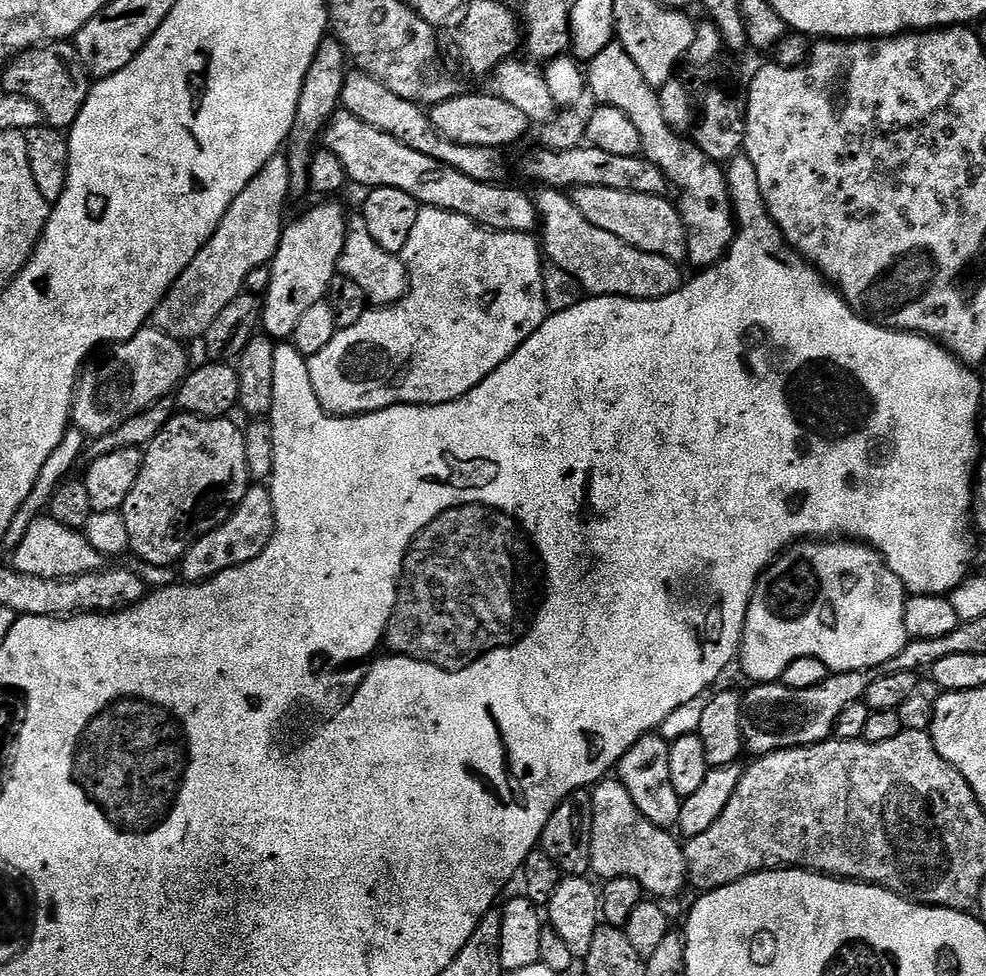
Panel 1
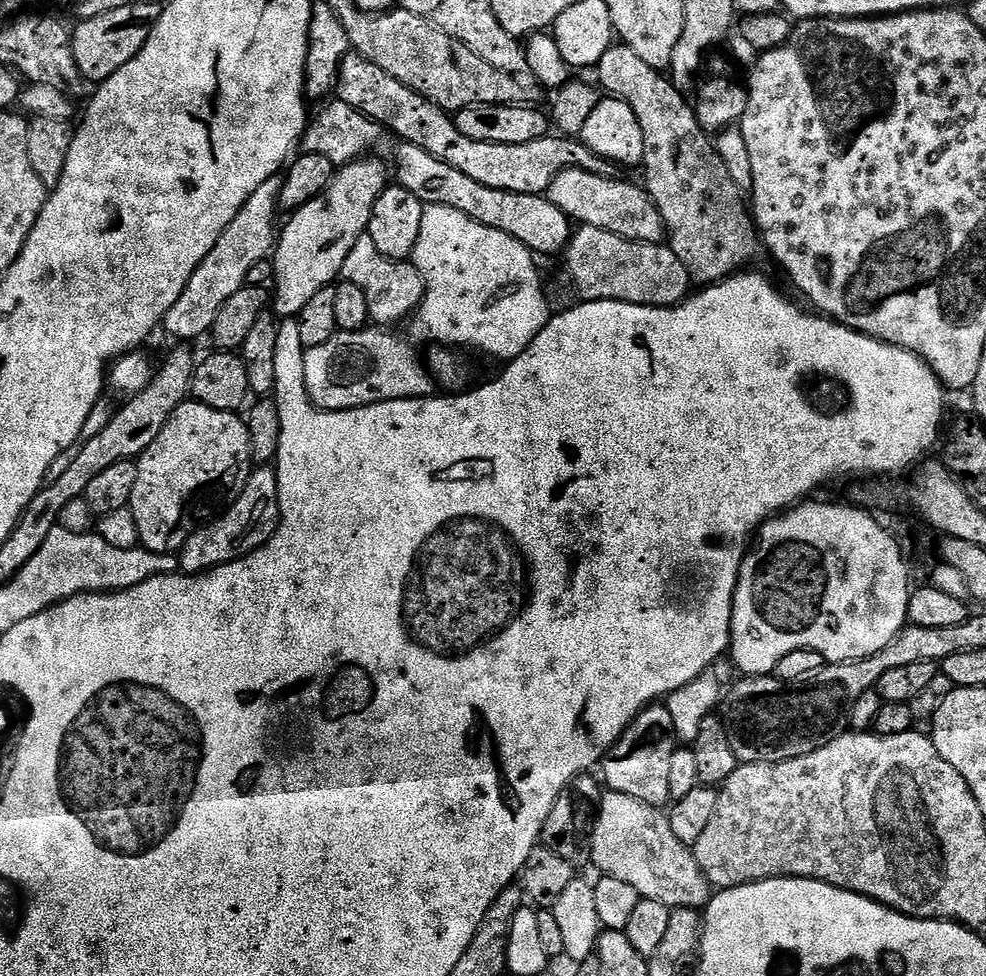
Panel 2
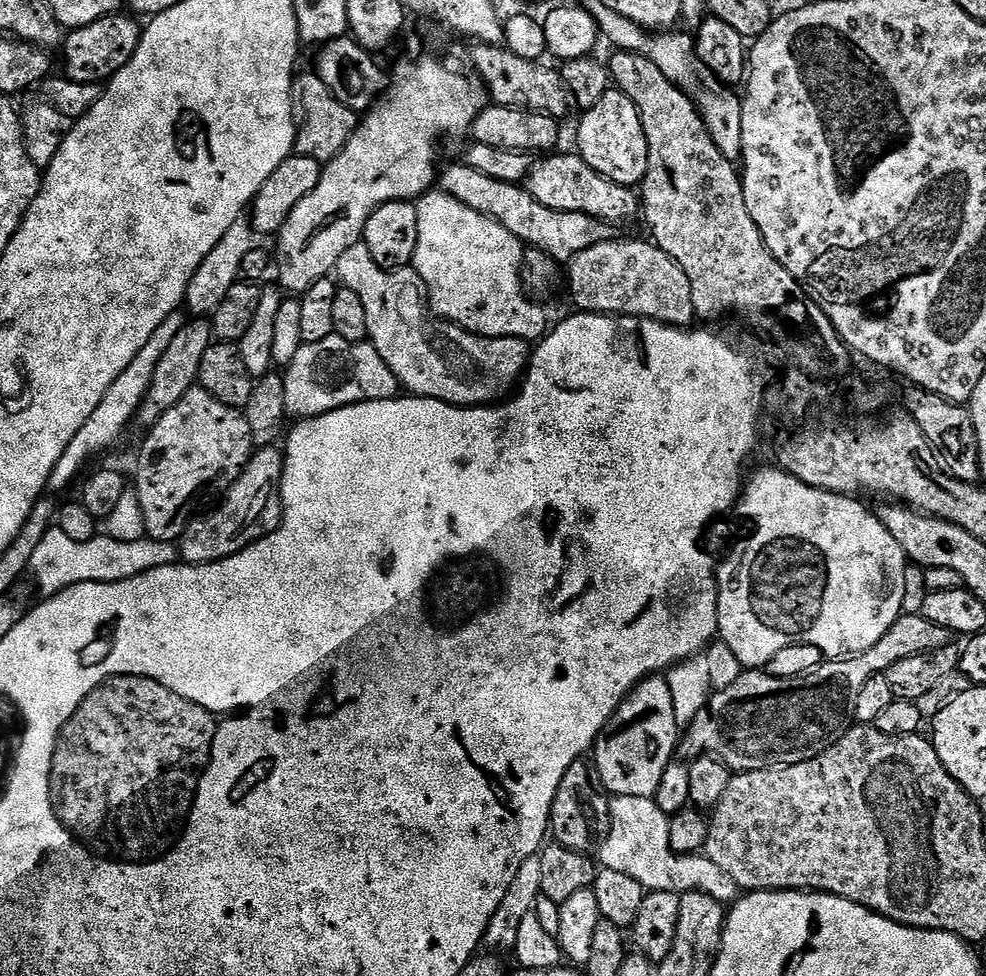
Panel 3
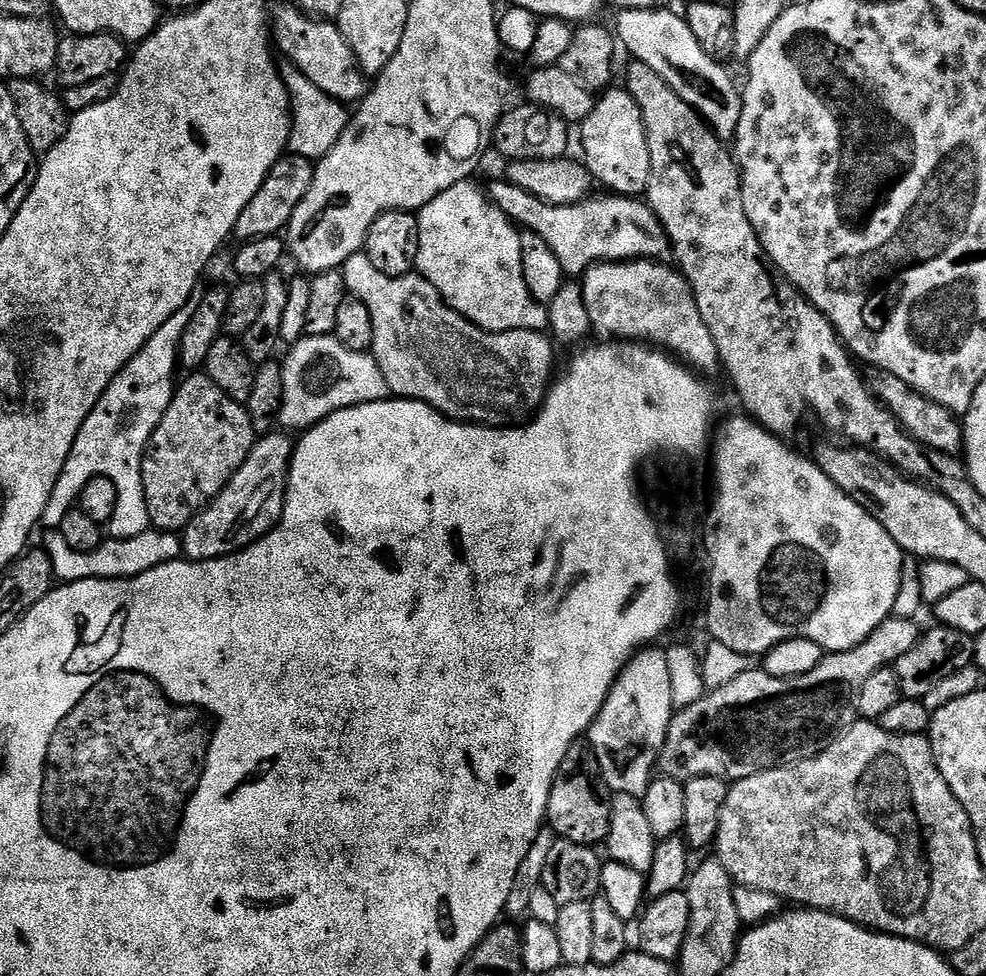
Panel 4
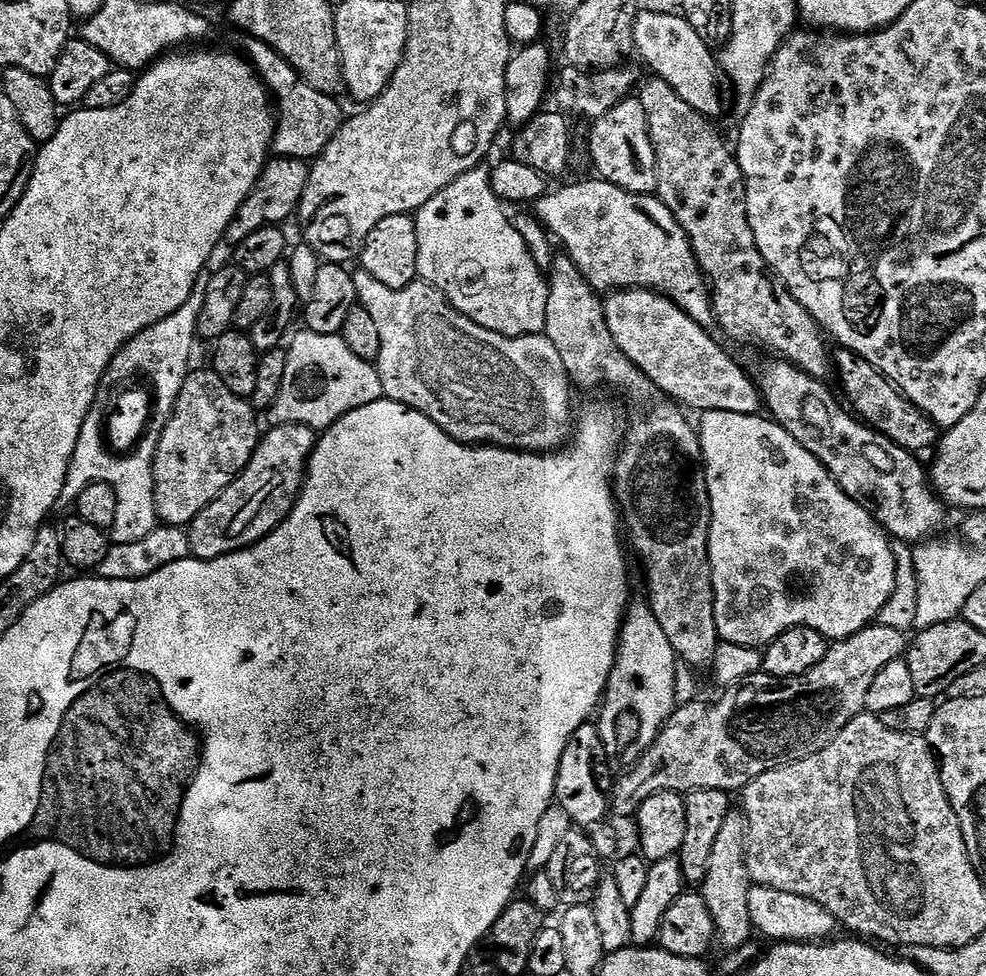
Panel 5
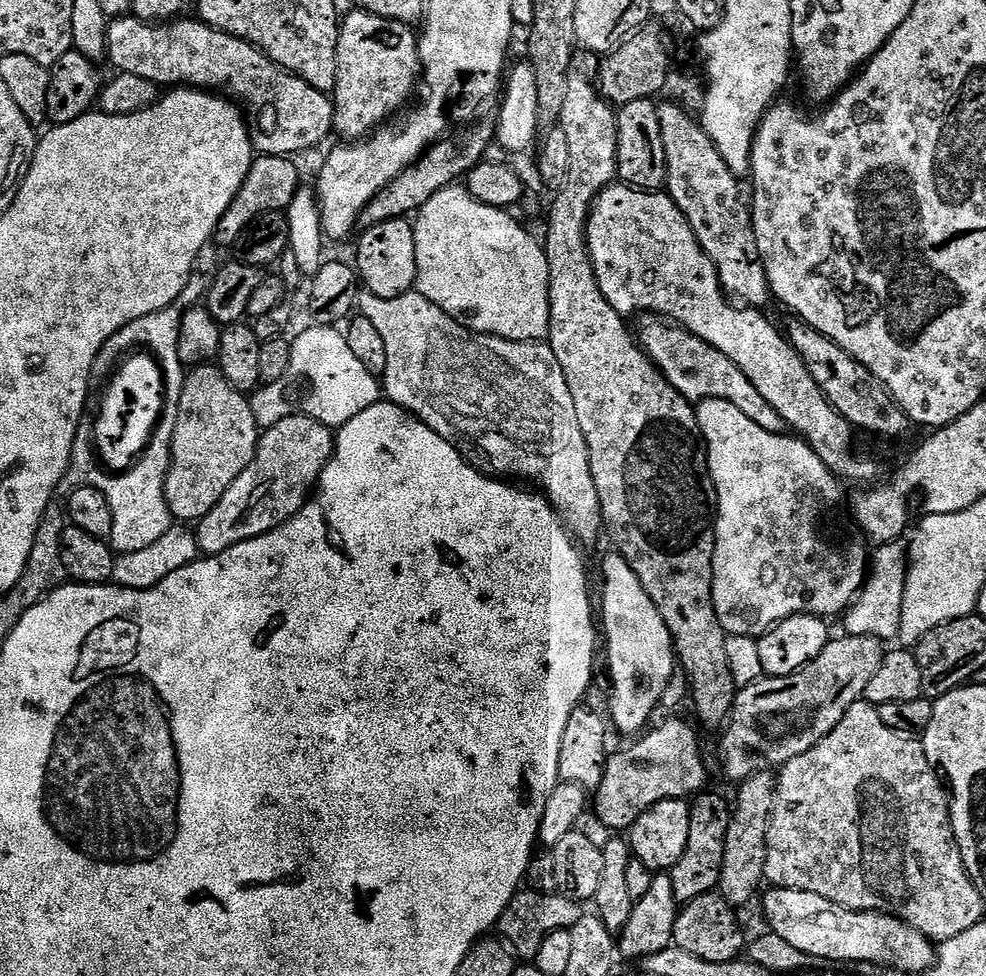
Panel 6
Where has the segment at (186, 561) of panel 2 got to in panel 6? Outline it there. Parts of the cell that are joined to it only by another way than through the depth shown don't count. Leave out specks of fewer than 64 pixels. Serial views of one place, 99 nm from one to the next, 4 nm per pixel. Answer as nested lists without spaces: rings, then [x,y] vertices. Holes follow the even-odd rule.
[[[309,416],[282,418],[282,422],[263,429],[250,466],[238,474],[234,486],[222,494],[218,506],[195,525],[201,553],[217,556],[238,542],[274,530],[298,514],[308,503],[310,493],[319,485],[322,470],[330,462],[335,448],[333,429]]]

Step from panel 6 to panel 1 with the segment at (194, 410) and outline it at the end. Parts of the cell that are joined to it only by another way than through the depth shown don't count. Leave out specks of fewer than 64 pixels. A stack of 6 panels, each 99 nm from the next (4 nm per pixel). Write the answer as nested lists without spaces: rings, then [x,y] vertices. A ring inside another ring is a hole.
[[[173,414],[143,449],[143,454],[144,465],[138,474],[138,482],[134,482],[134,490],[126,494],[122,509],[128,547],[131,555],[137,556],[137,561],[166,568],[184,559],[188,547],[205,531],[204,515],[215,504],[225,504],[228,510],[232,510],[248,493],[250,477],[246,442],[241,425],[236,425],[232,418]]]

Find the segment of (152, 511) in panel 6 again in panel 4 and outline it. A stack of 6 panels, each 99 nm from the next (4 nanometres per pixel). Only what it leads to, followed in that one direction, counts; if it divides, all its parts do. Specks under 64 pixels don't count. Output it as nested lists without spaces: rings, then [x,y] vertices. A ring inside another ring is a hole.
[[[191,307],[178,310],[178,314],[174,314],[174,318],[170,318],[170,322],[166,322],[166,326],[162,326],[162,330],[158,330],[158,334],[154,334],[154,338],[150,338],[150,342],[146,342],[146,346],[142,346],[142,350],[138,350],[138,354],[134,354],[130,362],[126,362],[126,366],[112,379],[102,398],[98,398],[86,422],[82,422],[78,438],[74,438],[70,458],[66,458],[62,474],[58,474],[58,482],[54,482],[54,494],[50,494],[50,502],[46,502],[42,521],[45,529],[59,529],[62,518],[66,518],[71,508],[77,507],[86,482],[90,482],[95,476],[105,476],[110,478],[110,482],[114,482],[114,486],[118,486],[118,510],[114,510],[114,518],[106,526],[107,535],[113,540],[121,540],[149,531],[142,462],[150,438],[172,401],[172,375],[178,369],[182,334],[191,317]]]

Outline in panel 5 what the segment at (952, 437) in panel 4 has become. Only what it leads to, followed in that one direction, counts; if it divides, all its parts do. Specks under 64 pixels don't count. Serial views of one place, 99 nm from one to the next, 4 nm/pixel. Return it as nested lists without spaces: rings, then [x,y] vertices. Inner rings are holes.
[[[837,347],[834,352],[834,372],[840,375],[839,391],[842,396],[844,391],[843,399],[847,407],[868,427],[890,438],[890,442],[902,446],[908,452],[924,454],[927,448],[932,450],[937,447],[942,435],[941,429],[929,416],[922,414],[918,406],[910,403],[899,388],[891,384],[877,368],[870,366],[866,358],[854,354],[849,348]]]

